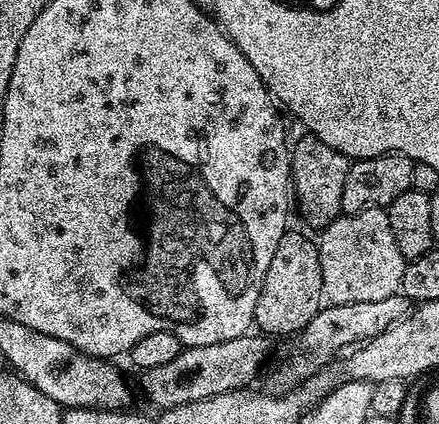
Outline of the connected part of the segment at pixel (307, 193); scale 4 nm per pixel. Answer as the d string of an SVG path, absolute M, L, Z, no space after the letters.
M303 133L296 143L294 140L291 147L291 190L294 202L299 202L303 219L309 226L322 229L339 218L343 209L341 192L345 189L345 177L349 177L351 165L352 160L325 145L325 141L316 135Z

